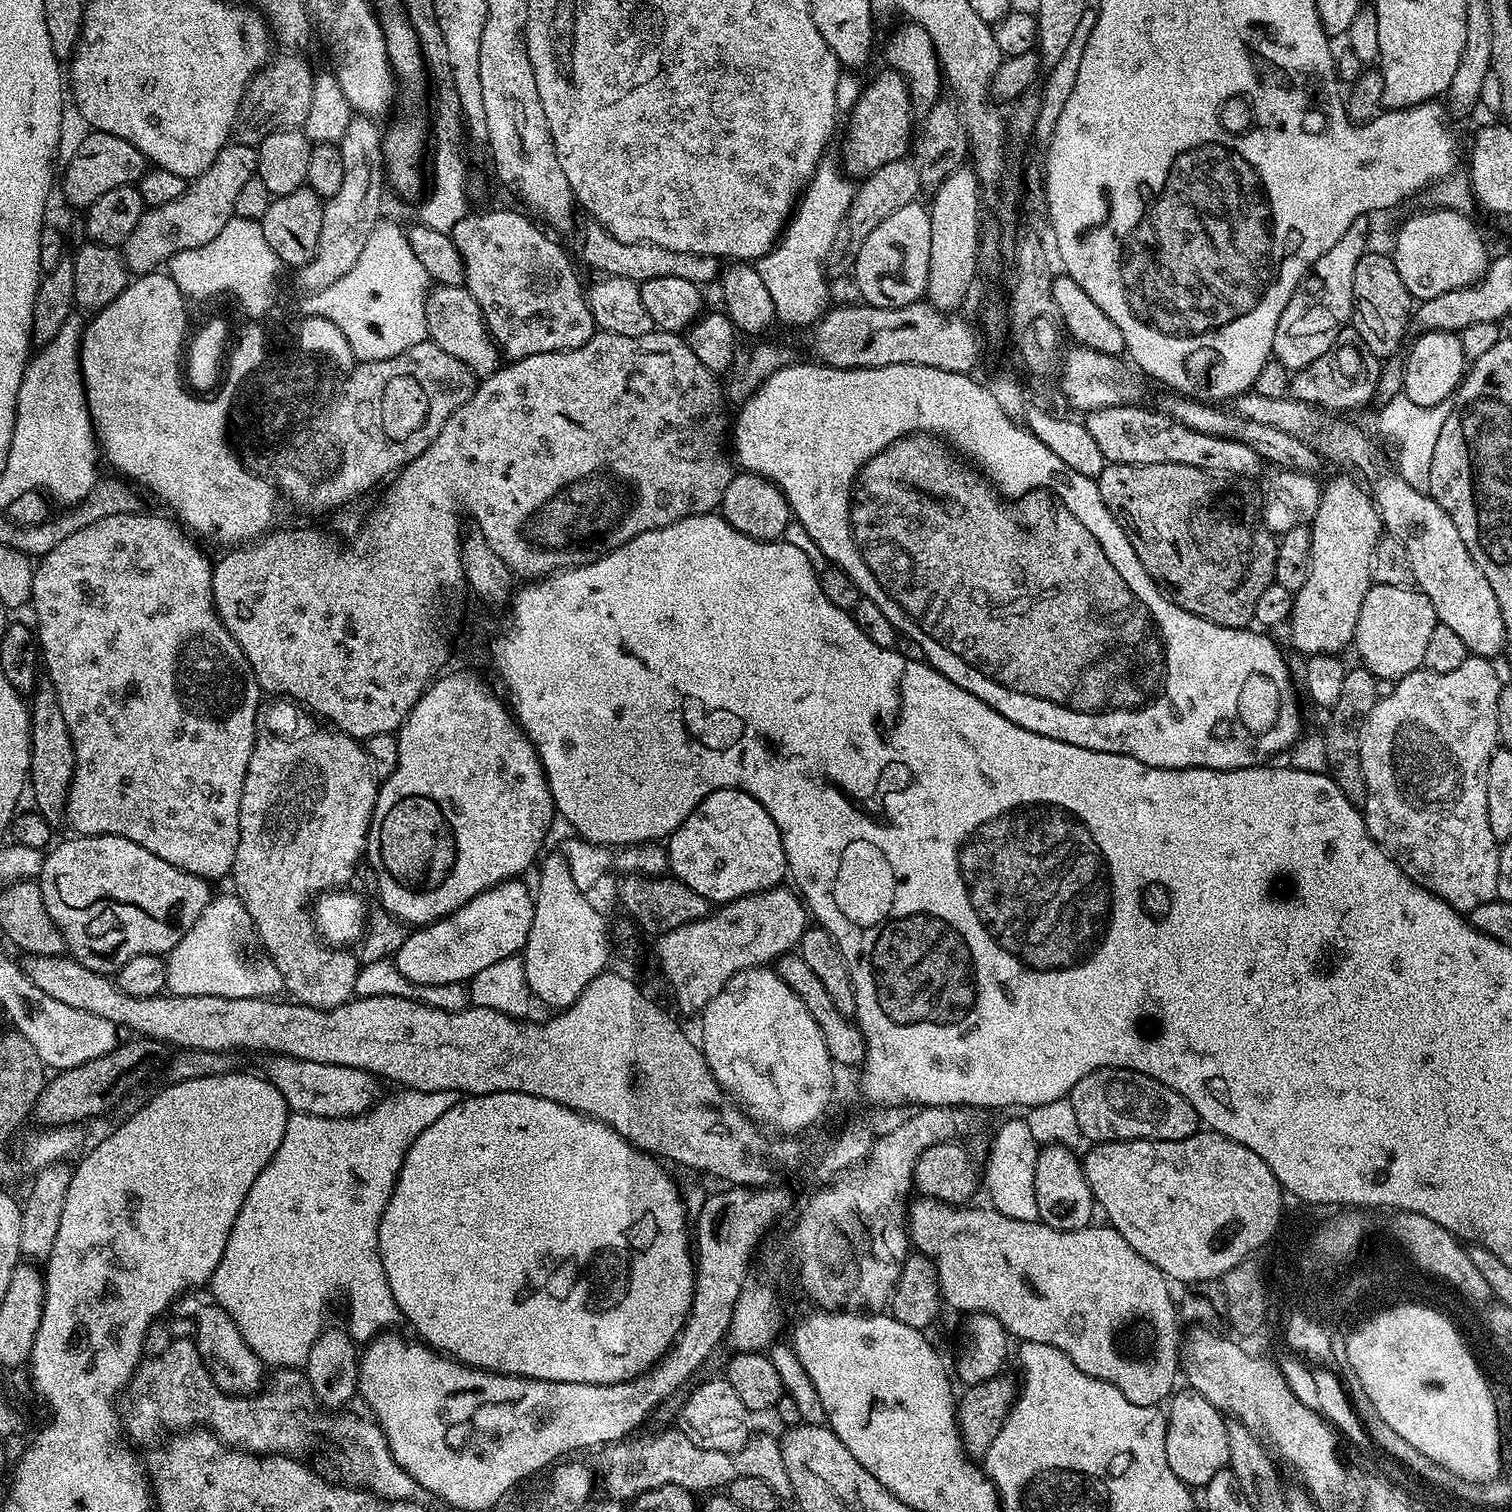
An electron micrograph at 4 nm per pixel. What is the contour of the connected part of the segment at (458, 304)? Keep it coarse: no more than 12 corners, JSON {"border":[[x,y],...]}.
{"border":[[467,288],[425,298],[427,339],[483,378],[502,353]]}

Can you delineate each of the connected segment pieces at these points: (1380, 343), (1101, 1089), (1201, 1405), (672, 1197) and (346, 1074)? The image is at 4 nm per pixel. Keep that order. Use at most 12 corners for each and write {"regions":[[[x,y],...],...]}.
{"regions":[[[1391,255],[1354,266],[1352,320],[1377,358],[1397,355],[1414,311]],[[1099,1068],[1072,1088],[1083,1139],[1184,1140],[1194,1106],[1153,1076]],[[1202,1394],[1166,1408],[1166,1462],[1200,1490],[1228,1467],[1226,1420]],[[457,1099],[378,1226],[470,1368],[617,1384],[696,1290],[681,1185],[610,1126]],[[273,1055],[292,1112],[342,1120],[377,1103],[366,1070]]]}

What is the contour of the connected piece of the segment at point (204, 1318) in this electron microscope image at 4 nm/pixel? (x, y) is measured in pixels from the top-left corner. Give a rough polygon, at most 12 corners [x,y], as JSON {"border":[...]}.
{"border":[[209,1289],[189,1317],[213,1380],[229,1394],[261,1389],[264,1365]]}

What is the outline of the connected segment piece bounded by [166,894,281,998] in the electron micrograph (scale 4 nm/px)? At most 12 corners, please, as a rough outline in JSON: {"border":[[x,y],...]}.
{"border":[[235,894],[213,895],[167,953],[175,995],[272,998],[240,953]]}

